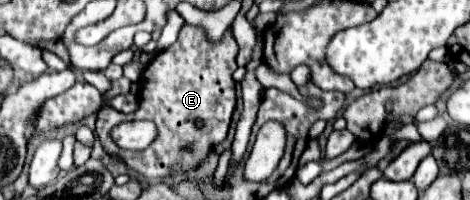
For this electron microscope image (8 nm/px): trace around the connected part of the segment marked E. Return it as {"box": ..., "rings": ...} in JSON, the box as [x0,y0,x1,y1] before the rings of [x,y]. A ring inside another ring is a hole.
{"box":[96,24,238,178],"rings":[[[186,24],[180,30],[180,36],[176,40],[176,44],[172,44],[168,50],[160,52],[154,56],[154,60],[150,64],[146,64],[138,86],[140,86],[140,106],[134,114],[122,114],[110,106],[104,106],[98,112],[98,120],[96,120],[96,136],[100,138],[104,150],[108,154],[118,154],[120,158],[124,158],[126,166],[136,170],[138,174],[142,174],[144,178],[166,178],[166,176],[178,176],[178,174],[186,174],[190,170],[196,170],[210,154],[210,150],[220,144],[226,134],[228,134],[228,126],[230,126],[230,118],[236,106],[236,82],[232,78],[236,66],[236,56],[238,56],[238,42],[234,40],[232,30],[226,30],[226,34],[218,40],[218,42],[206,42],[206,34],[202,34],[202,30],[198,30],[198,26],[190,26]],[[128,120],[152,120],[158,128],[156,140],[146,148],[146,150],[124,150],[120,148],[116,142],[112,142],[110,132],[114,126],[128,122]]]}

